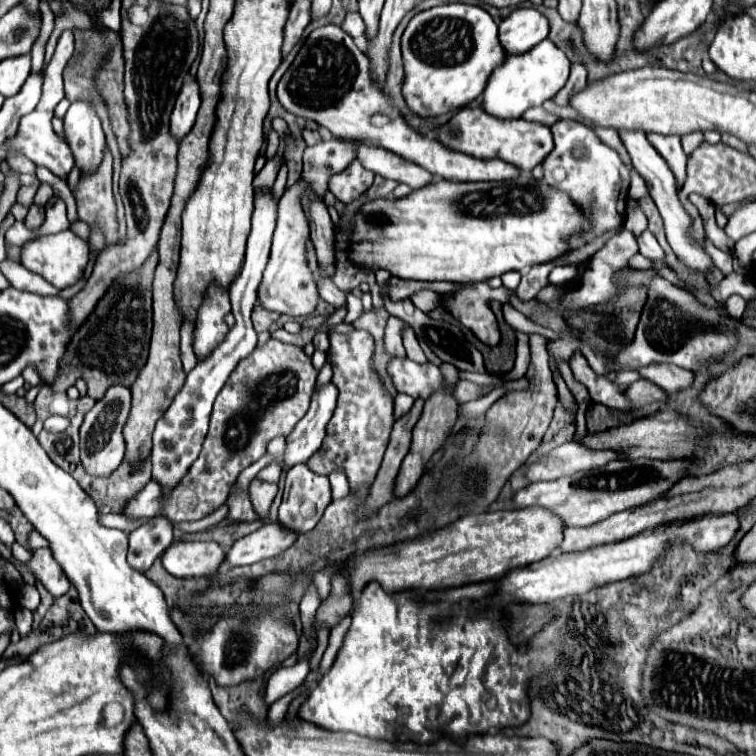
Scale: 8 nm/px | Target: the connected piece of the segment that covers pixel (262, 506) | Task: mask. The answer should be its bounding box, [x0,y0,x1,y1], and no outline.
[250,479,278,519]

